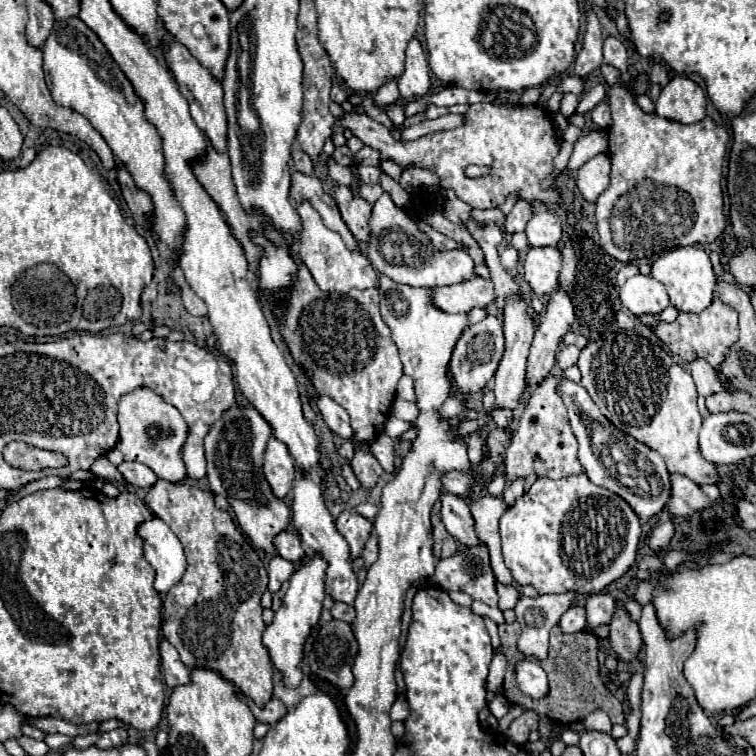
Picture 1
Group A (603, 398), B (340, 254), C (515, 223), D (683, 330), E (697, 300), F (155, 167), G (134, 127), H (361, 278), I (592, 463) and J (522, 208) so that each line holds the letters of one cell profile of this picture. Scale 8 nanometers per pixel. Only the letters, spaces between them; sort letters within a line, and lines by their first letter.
A
B H
C J
D
E
F G
I

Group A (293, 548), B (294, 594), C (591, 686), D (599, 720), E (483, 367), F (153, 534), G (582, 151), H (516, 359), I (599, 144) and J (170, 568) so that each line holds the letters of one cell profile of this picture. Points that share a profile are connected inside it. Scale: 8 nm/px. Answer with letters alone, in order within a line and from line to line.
A
B
C
D
E
F J
G I
H

